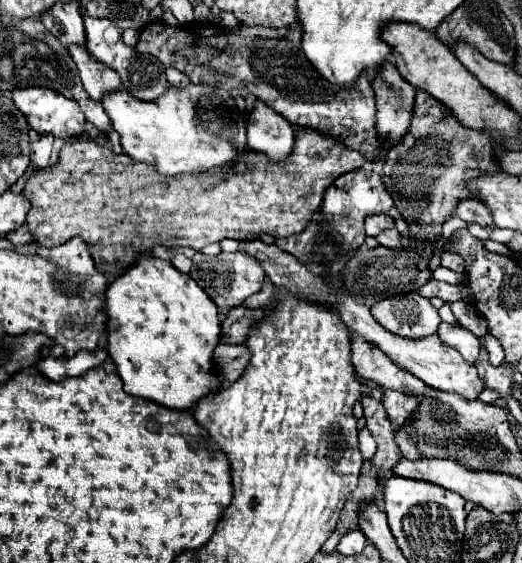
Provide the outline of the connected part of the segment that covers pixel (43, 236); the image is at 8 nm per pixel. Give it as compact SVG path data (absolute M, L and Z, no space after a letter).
M304 129L296 139L294 153L288 155L286 161L274 163L248 151L244 161L236 165L232 177L224 177L224 181L208 181L208 177L160 177L152 165L136 163L128 155L112 153L92 141L76 141L66 143L60 149L60 157L54 165L34 171L26 181L22 195L32 207L24 225L40 247L54 247L76 235L82 237L94 257L96 269L104 275L116 275L116 271L126 269L138 253L152 251L156 245L190 247L200 251L208 243L226 237L242 241L260 237L262 233L272 237L290 237L300 233L310 223L314 211L320 207L324 191L334 183L334 179L362 167L366 161L372 161L372 157L362 159L360 153L344 149L344 145Z

